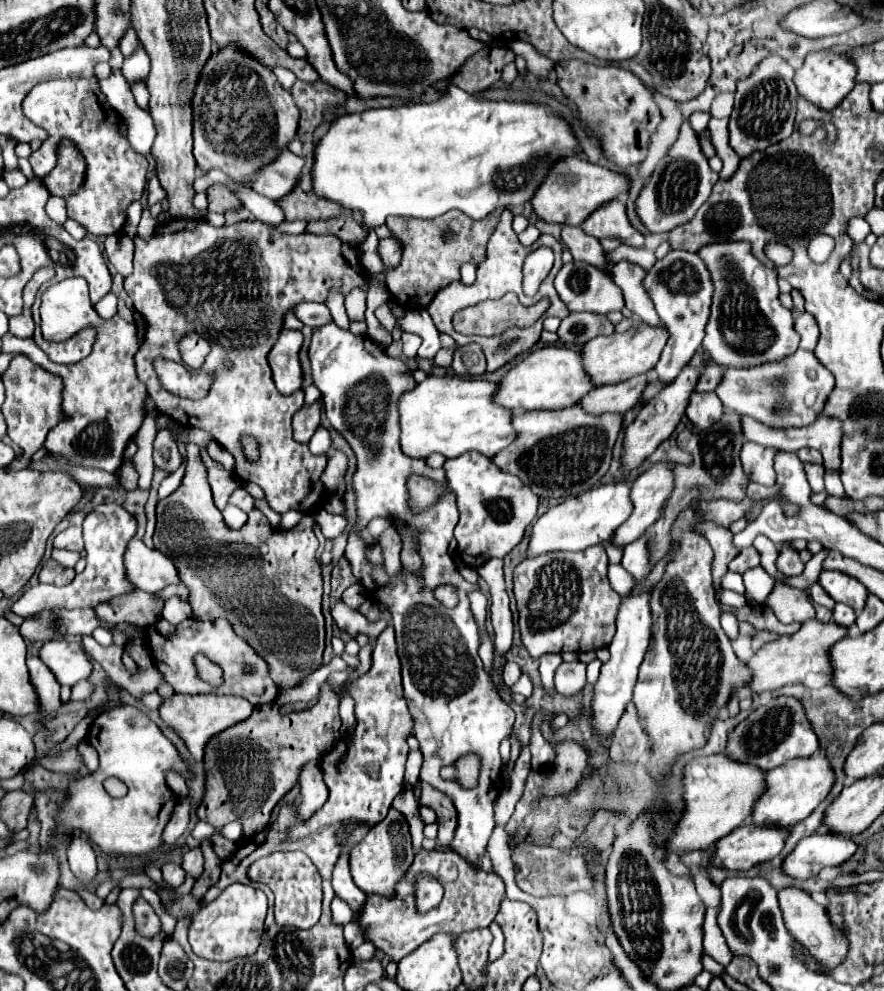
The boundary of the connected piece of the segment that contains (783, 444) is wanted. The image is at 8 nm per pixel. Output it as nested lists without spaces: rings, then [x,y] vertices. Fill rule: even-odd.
[[[742,417],[742,433],[746,437],[746,441],[754,441],[760,443],[764,447],[772,447],[772,449],[782,449],[782,451],[798,451],[802,447],[814,447],[822,453],[824,457],[824,467],[828,471],[840,471],[840,425],[836,423],[836,419],[818,419],[814,425],[808,427],[790,427],[790,429],[774,429],[768,427],[752,417]]]

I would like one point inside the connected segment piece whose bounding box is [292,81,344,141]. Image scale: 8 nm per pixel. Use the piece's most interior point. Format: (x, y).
(311, 98)

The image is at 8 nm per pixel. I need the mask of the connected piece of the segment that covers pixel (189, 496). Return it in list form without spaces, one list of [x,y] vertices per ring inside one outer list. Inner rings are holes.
[[[186,445],[186,473],[180,487],[166,499],[158,501],[156,507],[156,533],[154,533],[154,547],[162,551],[168,559],[174,561],[178,569],[180,581],[190,591],[190,605],[194,617],[200,621],[208,619],[226,619],[230,621],[236,635],[240,635],[270,667],[270,677],[280,689],[290,689],[302,677],[318,669],[324,653],[324,617],[322,617],[322,575],[320,563],[316,559],[318,539],[314,535],[314,517],[306,515],[296,527],[288,531],[272,529],[268,519],[258,511],[252,509],[246,525],[238,531],[232,531],[222,521],[222,513],[216,509],[212,501],[212,491],[208,485],[206,465],[200,457],[198,445]],[[226,543],[228,549],[220,549],[218,545]],[[204,555],[216,555],[214,563],[202,563]]]

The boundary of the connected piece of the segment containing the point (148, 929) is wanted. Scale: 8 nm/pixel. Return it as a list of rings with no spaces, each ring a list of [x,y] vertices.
[[[138,897],[134,901],[134,907],[132,907],[132,913],[134,913],[134,923],[136,923],[136,931],[144,937],[156,937],[162,933],[162,925],[160,925],[160,919],[158,915],[154,913],[154,909],[150,907],[148,901],[144,901],[142,897]]]

